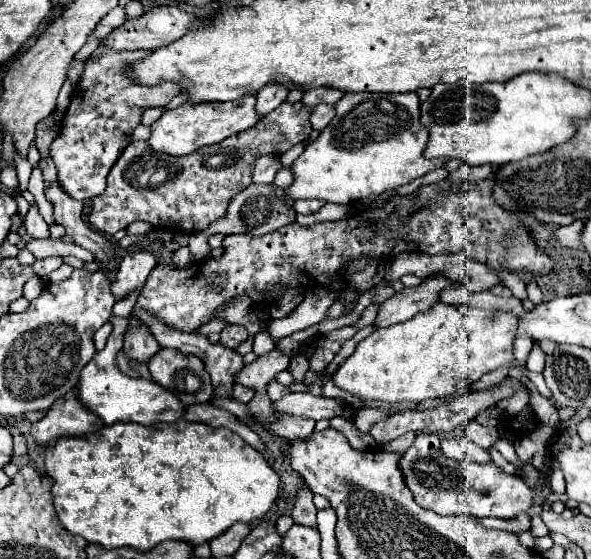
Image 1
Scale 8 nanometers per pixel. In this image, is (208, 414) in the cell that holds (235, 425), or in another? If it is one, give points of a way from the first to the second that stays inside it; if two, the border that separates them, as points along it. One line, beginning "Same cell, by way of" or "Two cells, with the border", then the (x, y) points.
Same cell, by way of (222, 415)

